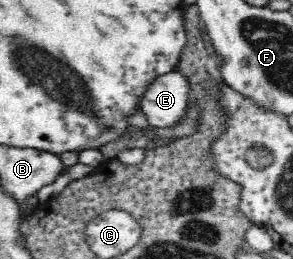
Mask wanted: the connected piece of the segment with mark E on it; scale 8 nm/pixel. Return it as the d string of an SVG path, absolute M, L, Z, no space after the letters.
M177 71L153 78L145 94L137 100L137 110L147 119L150 128L165 128L179 122L189 110L187 77Z

